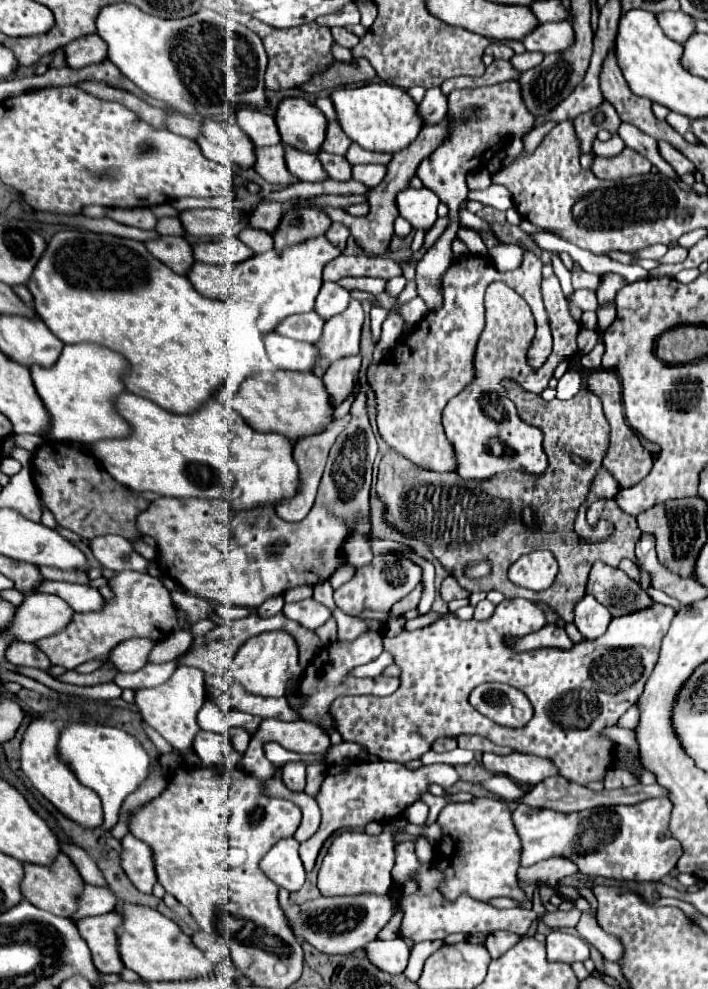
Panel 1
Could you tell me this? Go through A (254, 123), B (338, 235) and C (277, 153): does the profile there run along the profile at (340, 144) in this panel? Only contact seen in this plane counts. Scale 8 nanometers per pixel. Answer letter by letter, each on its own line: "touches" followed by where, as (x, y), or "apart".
A: apart
B: apart
C: apart

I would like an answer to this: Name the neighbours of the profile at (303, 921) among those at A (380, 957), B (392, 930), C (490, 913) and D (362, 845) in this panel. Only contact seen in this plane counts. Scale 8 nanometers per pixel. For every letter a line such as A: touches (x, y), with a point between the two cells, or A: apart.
A: touches (369, 943)
B: touches (386, 924)
C: touches (393, 902)
D: touches (355, 894)

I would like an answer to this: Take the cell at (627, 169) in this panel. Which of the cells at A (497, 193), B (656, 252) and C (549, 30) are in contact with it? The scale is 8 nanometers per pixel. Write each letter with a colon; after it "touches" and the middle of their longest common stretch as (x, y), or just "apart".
A: apart
B: apart
C: apart

